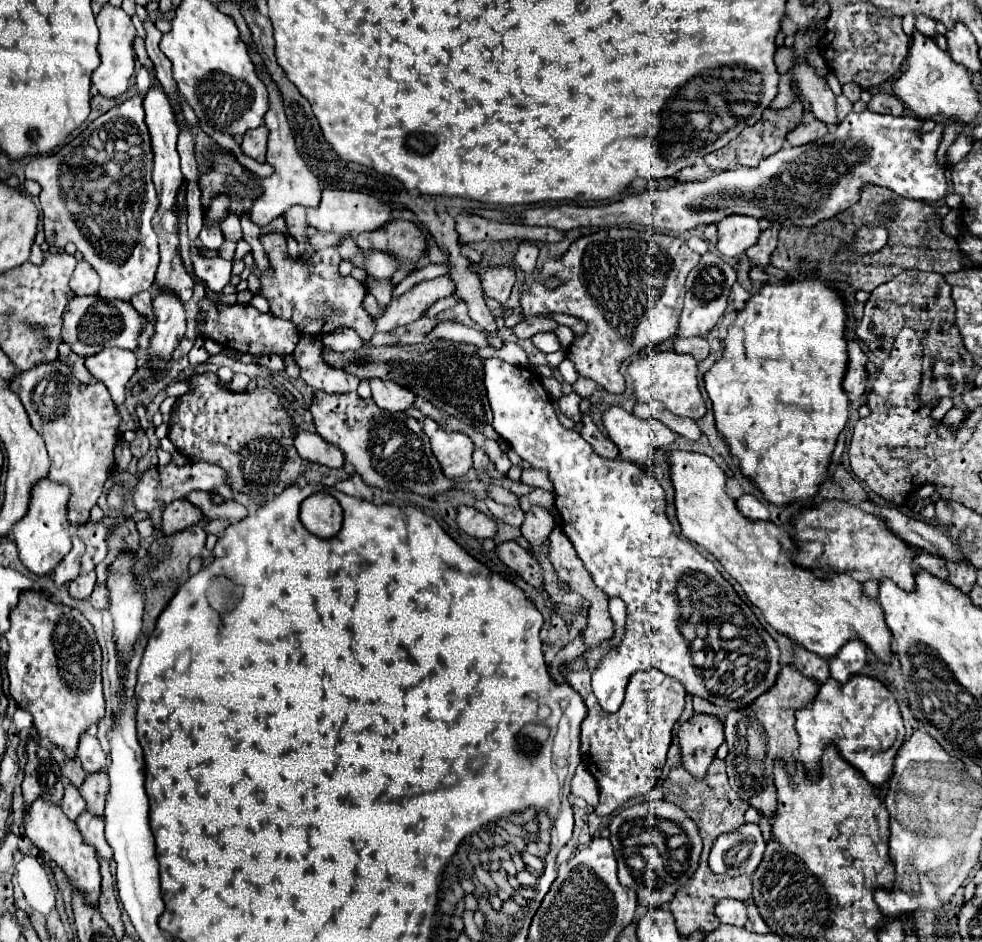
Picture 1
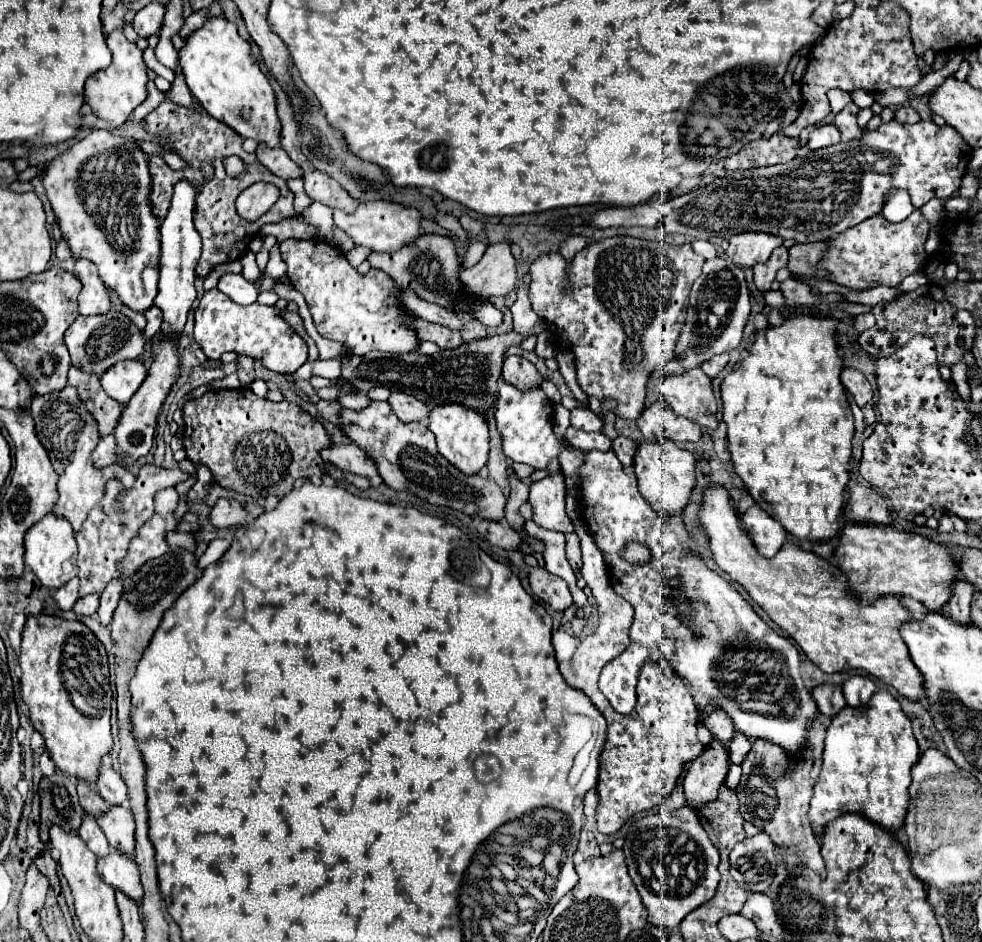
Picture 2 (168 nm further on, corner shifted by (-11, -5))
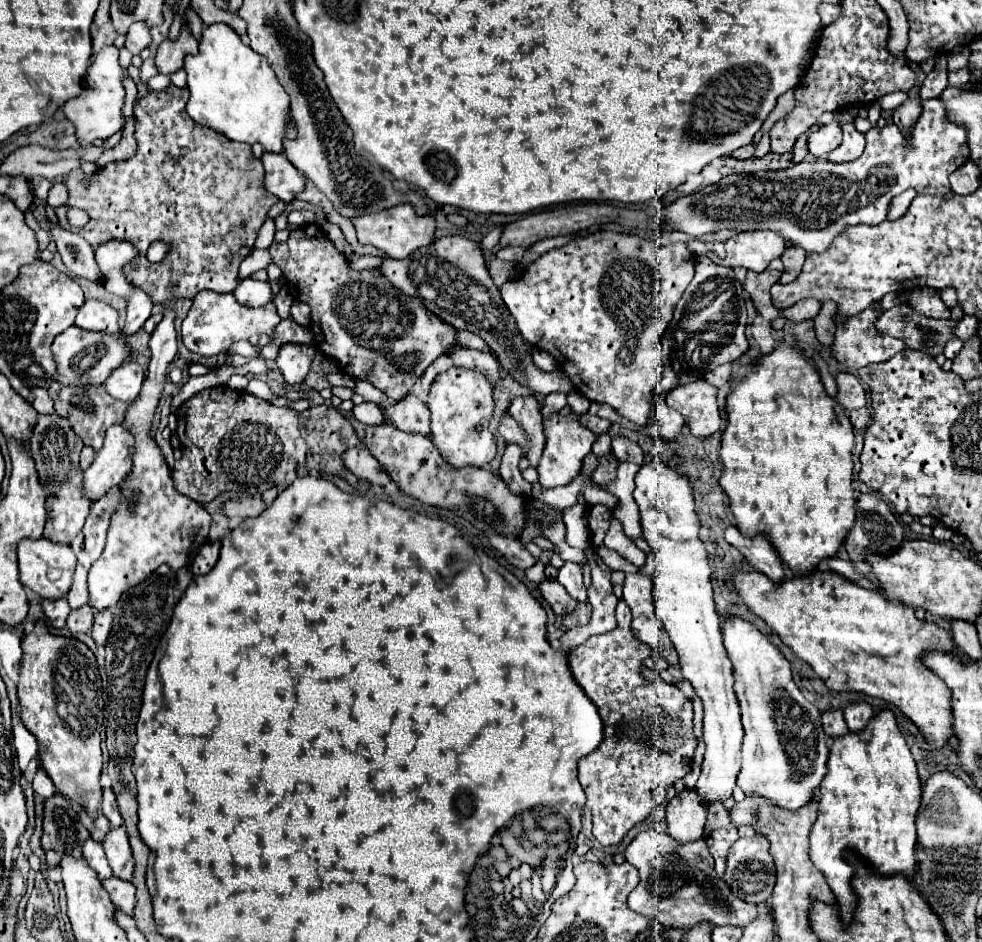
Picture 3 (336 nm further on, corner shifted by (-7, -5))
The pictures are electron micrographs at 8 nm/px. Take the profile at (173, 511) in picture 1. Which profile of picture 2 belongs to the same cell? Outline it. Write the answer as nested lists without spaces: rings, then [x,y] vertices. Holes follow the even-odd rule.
[[[218,499],[214,507],[210,507],[210,515],[208,515],[214,527],[236,527],[244,521],[244,517],[246,513],[242,505],[234,499],[232,499],[232,505],[230,505],[230,499]]]

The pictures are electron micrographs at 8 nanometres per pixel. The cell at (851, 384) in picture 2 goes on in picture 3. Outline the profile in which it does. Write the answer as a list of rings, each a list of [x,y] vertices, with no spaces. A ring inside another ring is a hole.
[[[838,373],[836,375],[836,385],[838,385],[838,395],[836,401],[852,411],[852,409],[860,409],[866,405],[866,391],[860,383],[860,379],[856,375],[850,373]]]

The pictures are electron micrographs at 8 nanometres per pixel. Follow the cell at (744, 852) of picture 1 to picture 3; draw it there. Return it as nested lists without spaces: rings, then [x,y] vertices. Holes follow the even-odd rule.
[[[756,835],[750,839],[738,839],[730,847],[724,881],[730,887],[730,891],[746,903],[758,905],[758,903],[764,903],[770,899],[774,881],[776,881],[776,869],[774,869],[774,859],[768,853],[768,841],[764,835]]]

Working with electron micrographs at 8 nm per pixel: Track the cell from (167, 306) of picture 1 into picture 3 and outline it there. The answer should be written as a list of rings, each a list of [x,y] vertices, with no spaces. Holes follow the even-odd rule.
[[[114,425],[106,433],[104,447],[96,453],[94,463],[84,471],[84,497],[88,501],[98,501],[118,487],[132,469],[134,437],[124,429],[124,425]]]

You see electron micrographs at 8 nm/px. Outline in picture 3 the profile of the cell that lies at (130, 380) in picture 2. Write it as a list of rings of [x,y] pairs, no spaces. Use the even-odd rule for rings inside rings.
[[[128,361],[128,363],[120,365],[118,369],[114,369],[114,373],[106,379],[104,387],[116,399],[134,401],[138,397],[138,393],[140,393],[144,377],[146,377],[144,369],[138,363]]]

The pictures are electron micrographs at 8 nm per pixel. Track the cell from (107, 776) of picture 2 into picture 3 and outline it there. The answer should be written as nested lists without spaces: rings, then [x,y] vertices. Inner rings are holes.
[[[112,789],[104,791],[104,801],[102,801],[102,813],[108,817],[112,827],[122,827],[122,817],[118,813],[118,805],[116,805],[116,797],[112,793]]]

